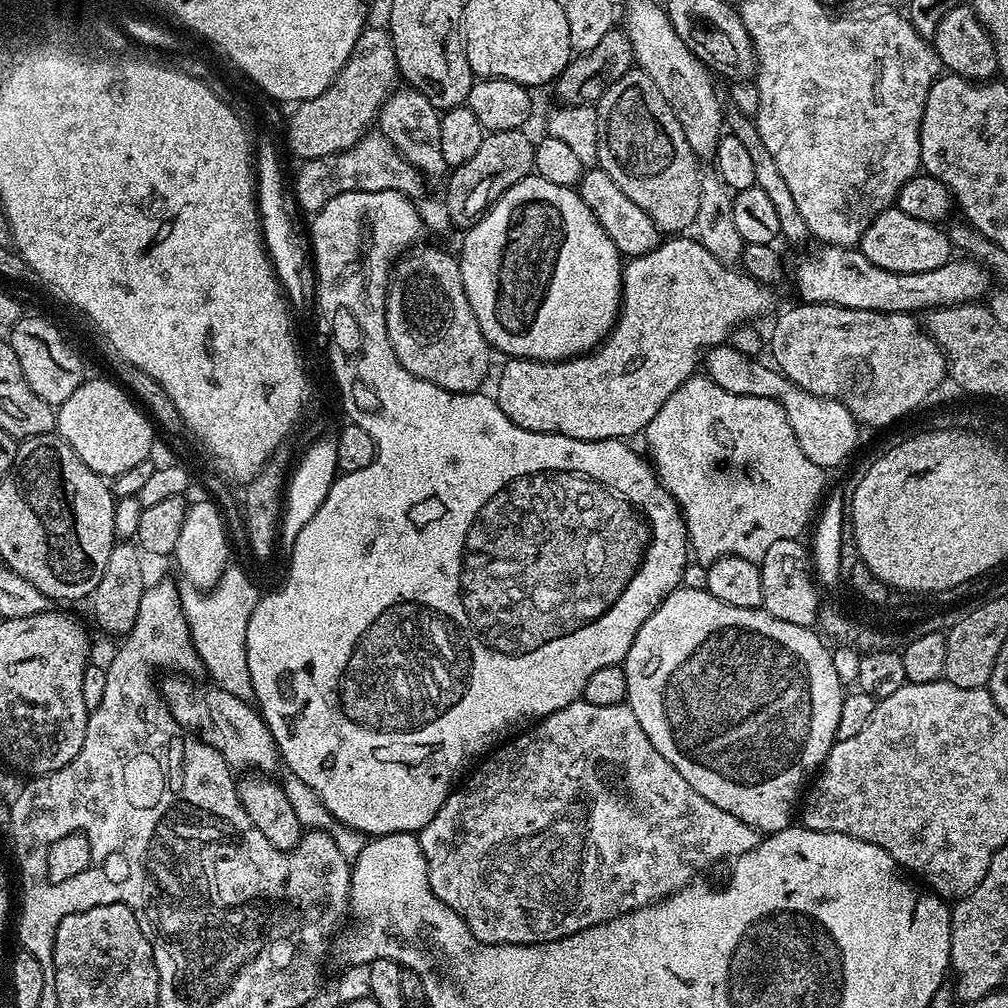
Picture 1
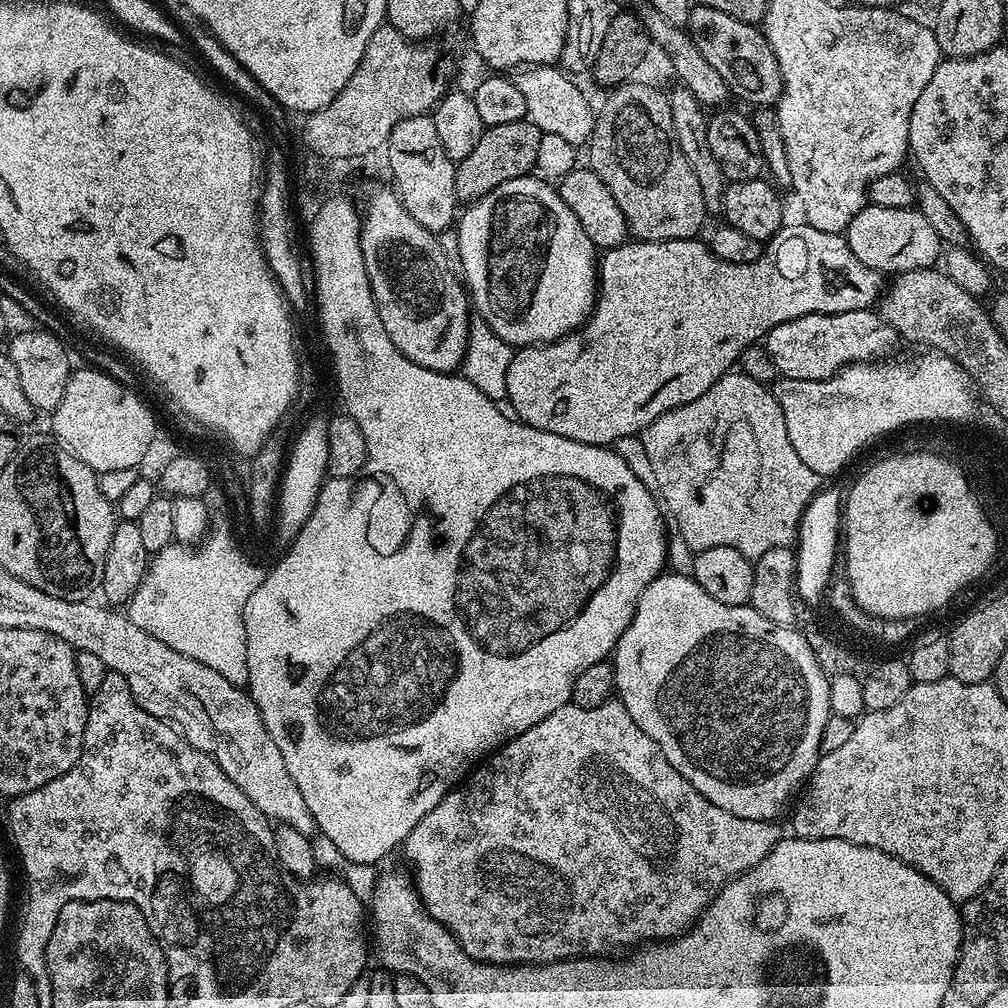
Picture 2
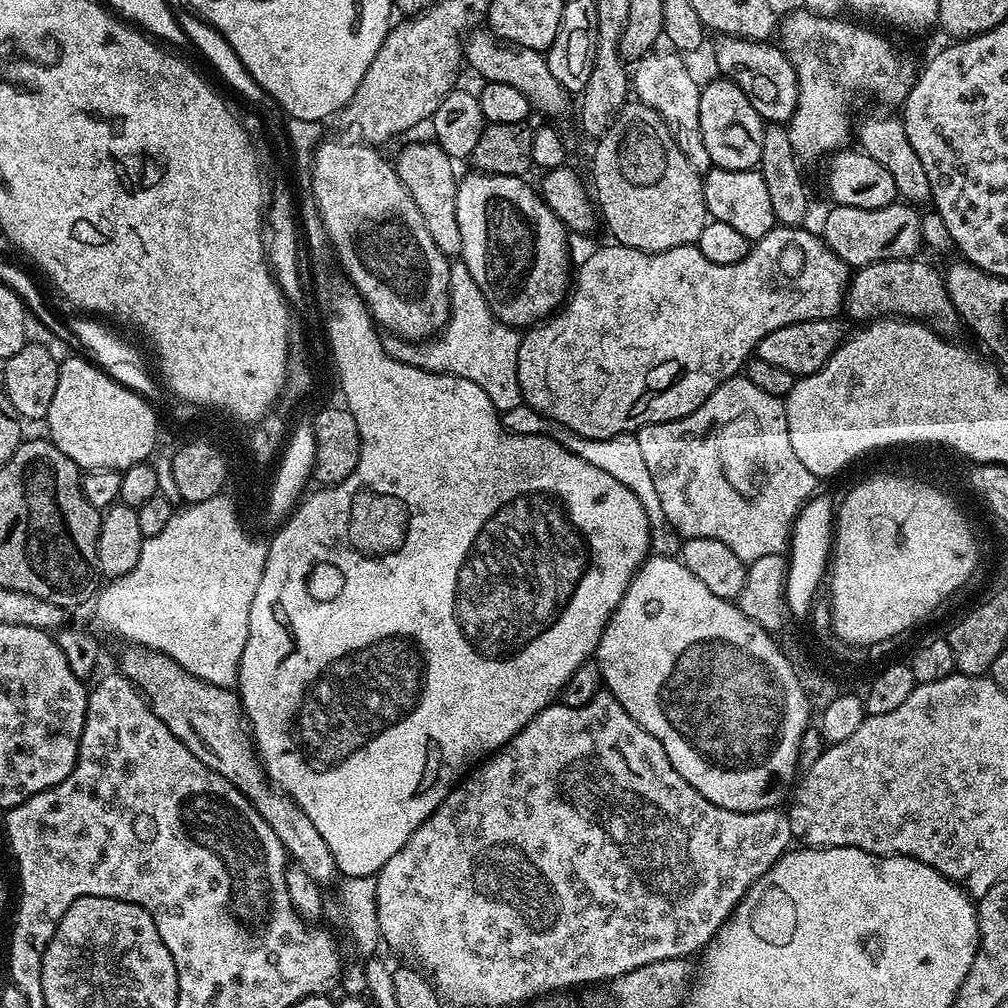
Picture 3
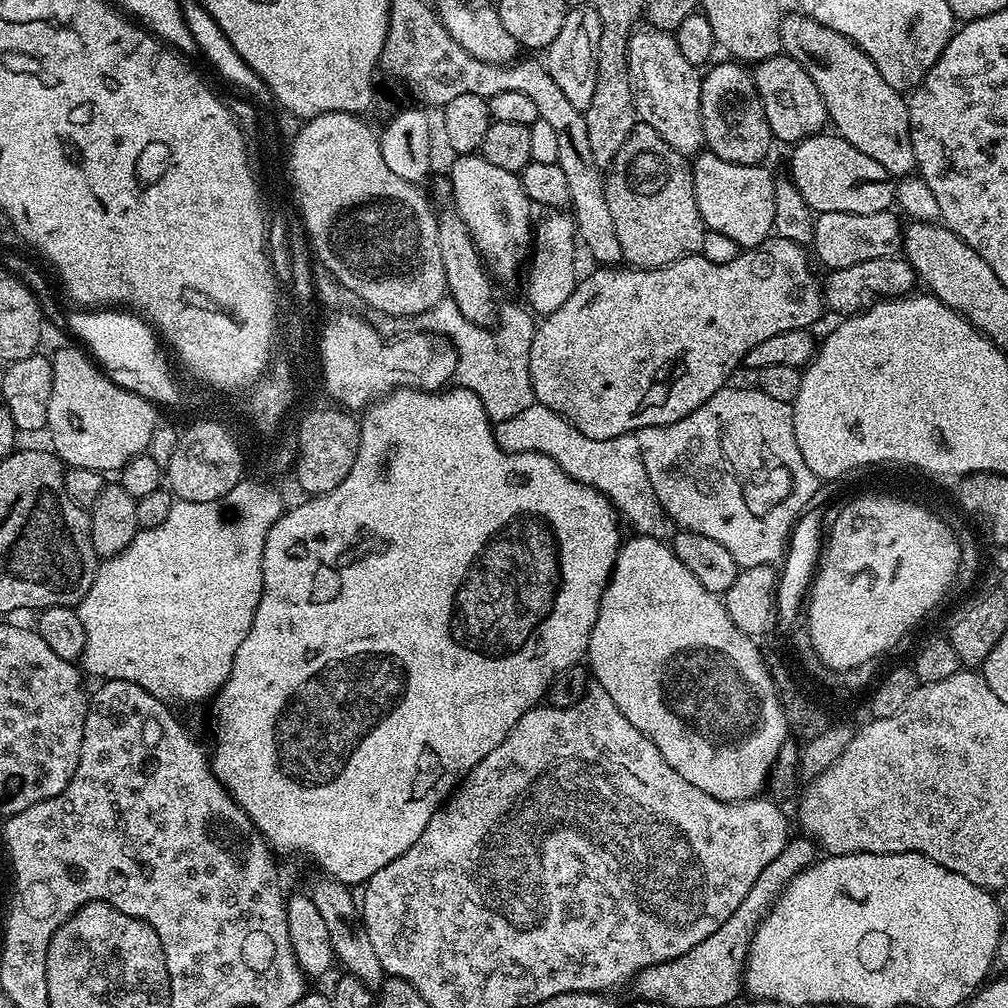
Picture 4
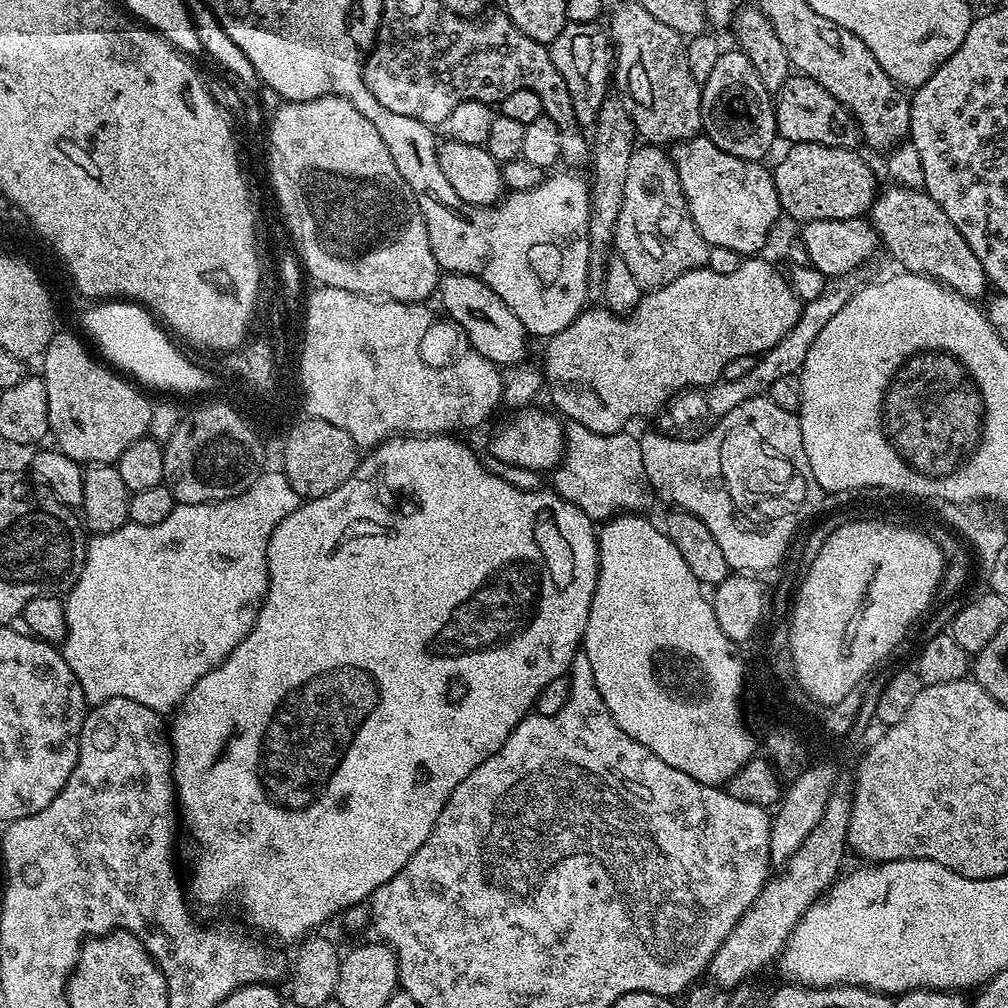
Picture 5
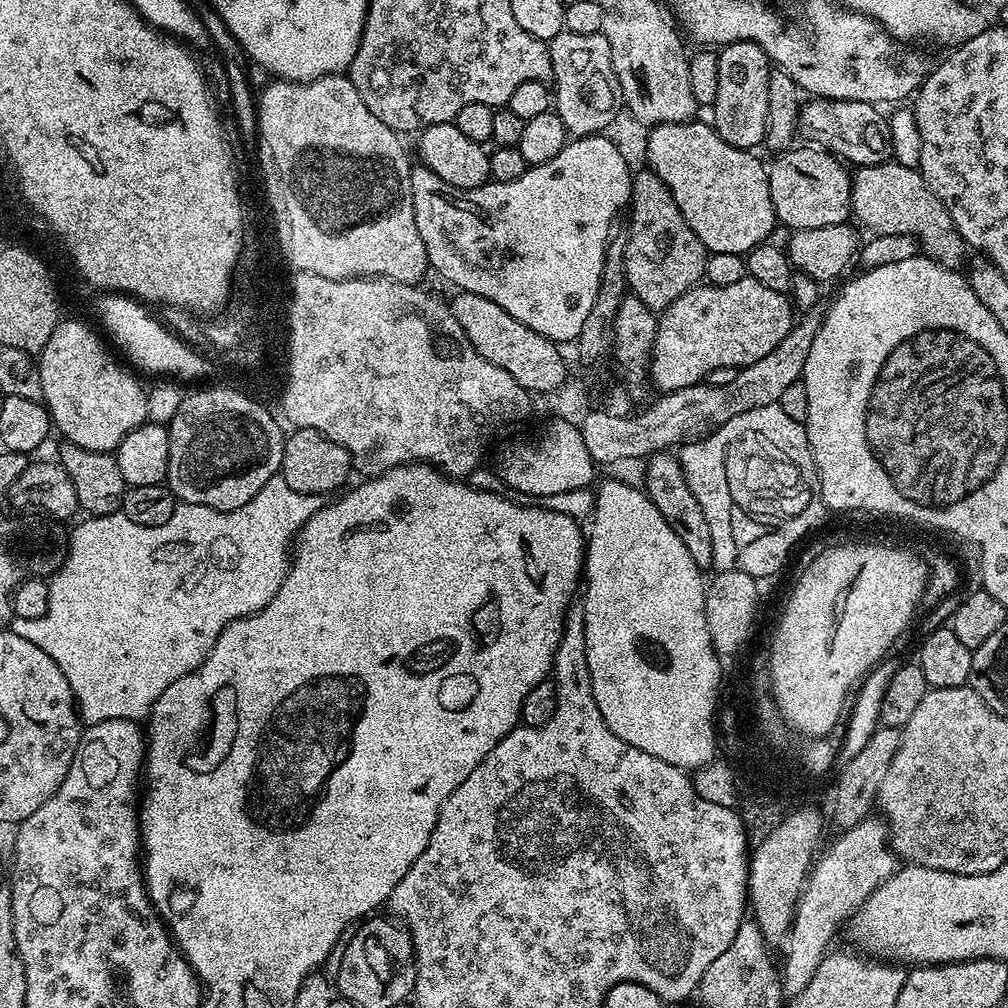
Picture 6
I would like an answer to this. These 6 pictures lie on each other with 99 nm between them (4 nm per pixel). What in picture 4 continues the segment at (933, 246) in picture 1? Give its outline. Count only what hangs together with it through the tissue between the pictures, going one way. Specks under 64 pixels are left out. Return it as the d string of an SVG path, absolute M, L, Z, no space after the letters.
M892 210L878 214L821 212L815 217L811 251L814 256L816 251L815 259L820 259L828 270L854 266L854 262L866 262L870 258L895 256L902 248L902 223L899 219L901 217Z

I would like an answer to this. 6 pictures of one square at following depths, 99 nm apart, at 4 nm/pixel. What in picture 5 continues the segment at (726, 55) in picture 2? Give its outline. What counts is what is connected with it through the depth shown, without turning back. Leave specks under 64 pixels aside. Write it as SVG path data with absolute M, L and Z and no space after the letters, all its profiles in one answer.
M799 74L789 75L788 80L775 93L776 130L781 141L793 144L821 144L835 148L857 147L861 143L860 127L850 118L844 105L839 104L816 80Z

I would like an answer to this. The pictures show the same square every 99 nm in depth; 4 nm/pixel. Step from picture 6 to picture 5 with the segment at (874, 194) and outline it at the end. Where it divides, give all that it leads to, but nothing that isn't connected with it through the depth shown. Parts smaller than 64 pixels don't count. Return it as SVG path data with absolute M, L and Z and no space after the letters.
M888 186L881 191L870 209L870 222L880 235L881 245L897 260L903 271L930 276L945 288L953 288L960 296L976 302L989 291L988 276L974 250L966 246L966 238L958 234L958 226L946 218L946 210L918 188Z

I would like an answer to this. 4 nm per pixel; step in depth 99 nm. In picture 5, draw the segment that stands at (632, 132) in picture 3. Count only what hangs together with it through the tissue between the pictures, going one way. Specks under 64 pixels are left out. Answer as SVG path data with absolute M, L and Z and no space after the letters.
M660 146L637 147L630 158L630 170L626 170L626 190L622 190L622 212L618 214L614 245L615 255L626 262L630 274L634 274L634 282L638 282L644 290L665 288L691 268L705 267L709 247L702 234L698 234L698 226L694 226L694 218L682 194L682 182L678 182L678 170L671 155Z

